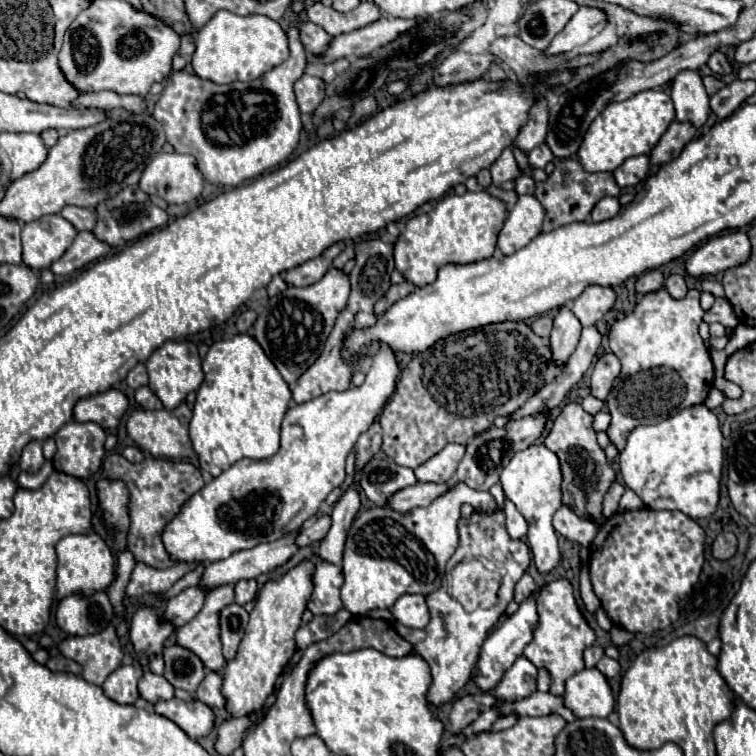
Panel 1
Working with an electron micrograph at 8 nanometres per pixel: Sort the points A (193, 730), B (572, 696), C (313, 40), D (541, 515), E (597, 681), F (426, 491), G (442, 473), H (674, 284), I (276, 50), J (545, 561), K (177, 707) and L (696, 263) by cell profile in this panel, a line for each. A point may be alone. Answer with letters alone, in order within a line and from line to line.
A K
B E
C
D J
F
G
H
I
L

